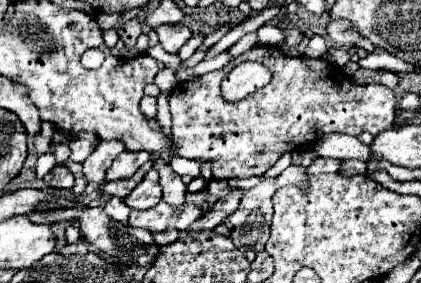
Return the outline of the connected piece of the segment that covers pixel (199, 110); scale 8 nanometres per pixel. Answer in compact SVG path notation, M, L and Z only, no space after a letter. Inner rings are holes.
M254 46L222 70L208 72L190 82L180 82L172 90L172 144L178 146L178 156L182 158L198 160L202 164L210 162L212 174L218 180L250 178L262 176L284 152L308 150L326 134L340 132L360 136L362 132L370 132L376 136L384 130L392 130L392 126L398 126L394 110L394 92L382 84L358 86L348 78L346 88L346 74L340 70L336 72L328 62L306 56L286 58L274 46ZM244 60L258 60L268 66L272 80L248 98L226 104L220 94L220 82ZM260 142L266 150L256 154Z

